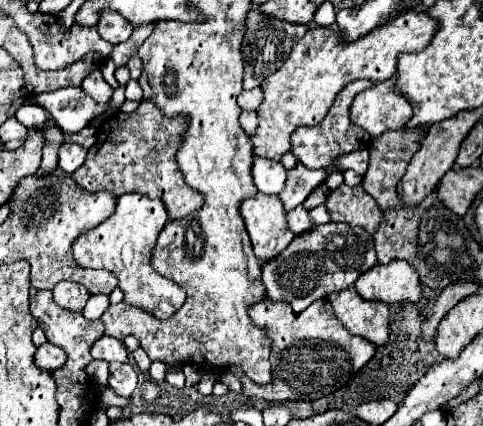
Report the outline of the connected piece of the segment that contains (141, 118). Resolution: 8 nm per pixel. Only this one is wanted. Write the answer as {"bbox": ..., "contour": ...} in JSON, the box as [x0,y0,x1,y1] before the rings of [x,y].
{"bbox":[73,101,203,219],"contour":[[[141,101],[133,113],[117,111],[99,125],[97,141],[89,149],[85,163],[73,173],[73,179],[89,193],[109,191],[119,197],[135,191],[147,197],[159,197],[165,203],[169,219],[183,219],[203,205],[203,197],[183,181],[183,173],[175,161],[179,137],[185,127],[185,117],[163,117],[153,101]]]}

